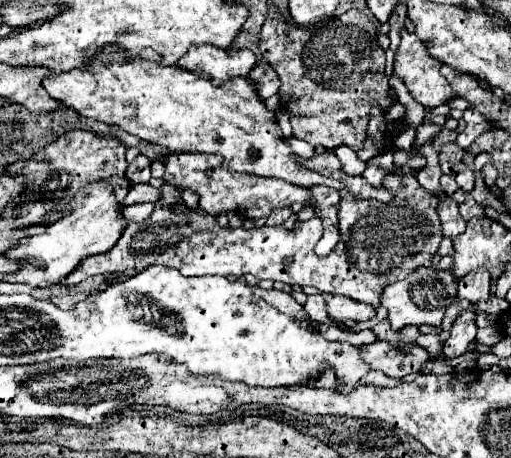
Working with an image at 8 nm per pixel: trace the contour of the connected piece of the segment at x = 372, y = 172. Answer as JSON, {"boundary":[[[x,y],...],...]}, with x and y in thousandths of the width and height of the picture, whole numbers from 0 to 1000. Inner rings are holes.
{"boundary":[[[722,360],[722,365],[714,369],[714,378],[710,378],[710,386],[714,386],[718,395],[726,395],[730,404],[738,404],[738,408],[750,404],[750,386],[753,386],[753,382],[761,382],[761,373],[753,373],[753,369],[738,365],[738,360]]]}

